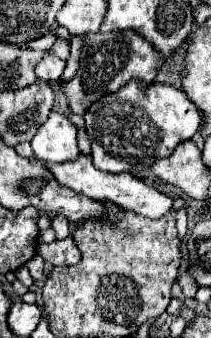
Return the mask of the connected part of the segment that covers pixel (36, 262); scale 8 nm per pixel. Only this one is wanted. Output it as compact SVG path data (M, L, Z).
M35 255L35 257L27 263L27 267L29 267L31 277L35 277L35 283L39 283L39 281L45 277L45 273L43 273L43 257L41 257L41 255Z

